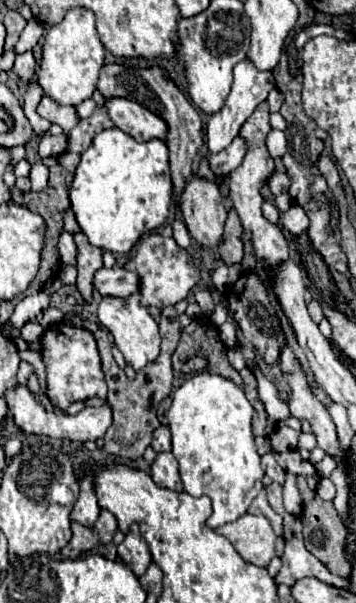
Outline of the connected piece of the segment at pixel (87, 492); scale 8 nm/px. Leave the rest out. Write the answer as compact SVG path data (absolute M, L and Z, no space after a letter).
M85 478L85 480L81 480L81 492L79 492L79 498L71 510L71 520L91 528L95 524L99 512L101 512L101 508L97 504L93 482L91 482L91 478Z

